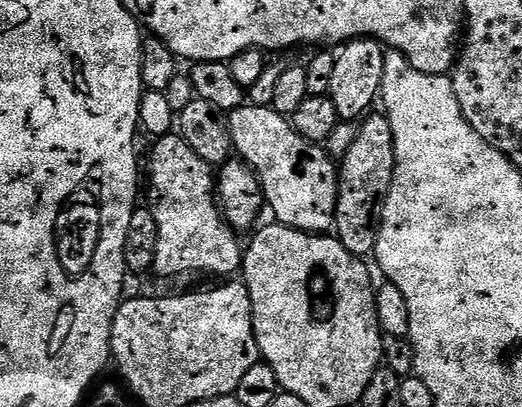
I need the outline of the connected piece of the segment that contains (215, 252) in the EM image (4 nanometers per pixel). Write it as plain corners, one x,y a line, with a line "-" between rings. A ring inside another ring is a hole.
169,134
159,137
155,141
156,144
152,148
152,185
147,185
146,196
152,199
152,216
156,219
156,257
153,258
152,264
156,267
156,272
160,276
220,276
216,278
232,278
232,276
241,271
242,268
242,240
234,231
231,224
222,222
222,208
218,203
217,181
214,179
213,165
206,163
202,158
198,158
198,154
194,154
194,150
185,142
183,136
179,134

